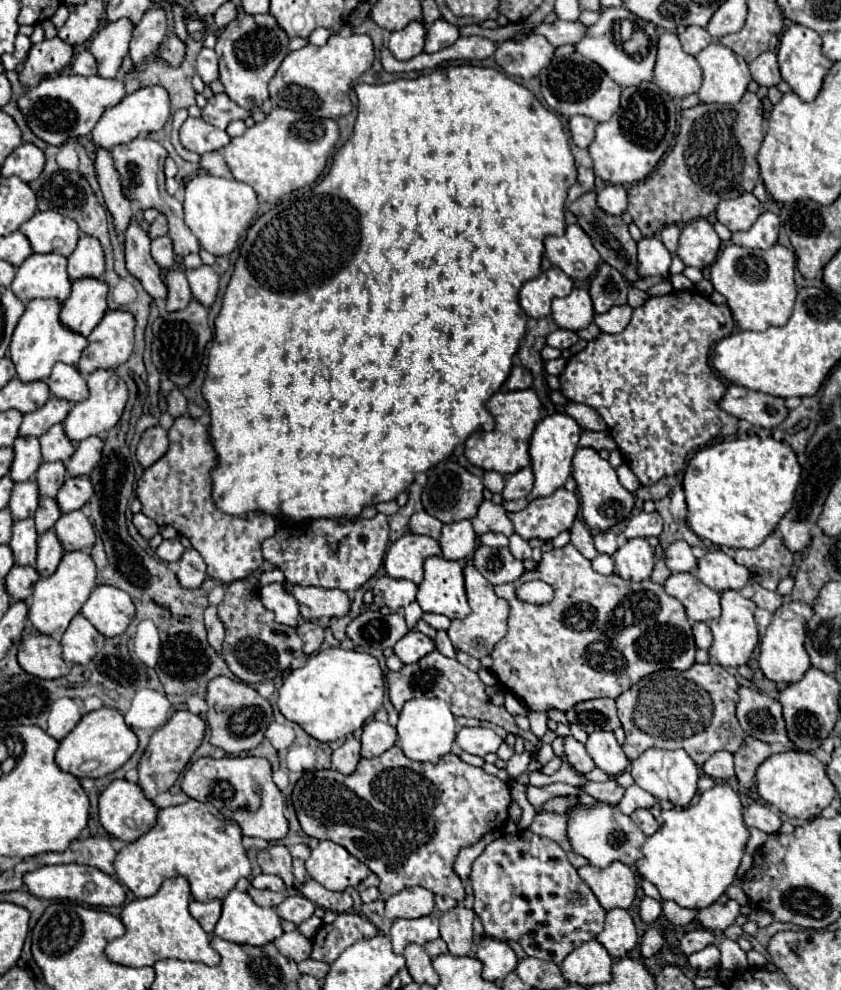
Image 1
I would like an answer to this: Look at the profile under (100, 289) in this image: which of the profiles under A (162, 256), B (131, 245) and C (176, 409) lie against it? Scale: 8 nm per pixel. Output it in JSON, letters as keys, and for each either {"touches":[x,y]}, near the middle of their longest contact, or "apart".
{"A":"apart","B":"apart","C":"apart"}

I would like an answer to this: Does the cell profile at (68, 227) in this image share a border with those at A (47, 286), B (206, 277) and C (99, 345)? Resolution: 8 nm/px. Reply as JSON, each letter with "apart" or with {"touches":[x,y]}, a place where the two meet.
{"A":{"touches":[51,252]},"B":"apart","C":"apart"}

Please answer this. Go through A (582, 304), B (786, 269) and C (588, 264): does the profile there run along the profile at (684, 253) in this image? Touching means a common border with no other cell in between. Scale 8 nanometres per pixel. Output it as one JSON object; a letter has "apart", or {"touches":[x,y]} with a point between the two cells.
{"A":"apart","B":{"touches":[715,258]},"C":"apart"}

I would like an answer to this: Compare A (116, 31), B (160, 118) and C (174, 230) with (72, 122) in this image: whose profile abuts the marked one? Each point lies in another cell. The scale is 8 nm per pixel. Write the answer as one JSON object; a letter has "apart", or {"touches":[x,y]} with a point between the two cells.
{"A":{"touches":[104,77]},"B":{"touches":[105,110]},"C":"apart"}

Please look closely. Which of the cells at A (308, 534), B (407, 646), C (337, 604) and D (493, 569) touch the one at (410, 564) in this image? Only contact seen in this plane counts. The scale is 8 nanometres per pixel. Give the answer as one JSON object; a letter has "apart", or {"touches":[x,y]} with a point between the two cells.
{"A":{"touches":[384,555]},"B":"apart","C":"apart","D":"apart"}

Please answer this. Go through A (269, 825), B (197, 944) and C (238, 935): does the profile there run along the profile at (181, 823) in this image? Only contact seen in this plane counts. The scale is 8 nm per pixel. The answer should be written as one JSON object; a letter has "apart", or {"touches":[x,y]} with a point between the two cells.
{"A":{"touches":[220,812]},"B":{"touches":[170,878]},"C":{"touches":[235,885]}}

